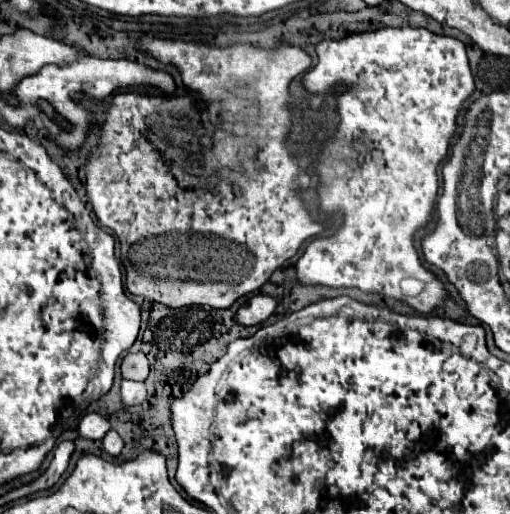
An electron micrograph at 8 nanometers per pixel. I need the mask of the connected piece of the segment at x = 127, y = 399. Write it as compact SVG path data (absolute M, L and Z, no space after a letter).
M122 381L122 403L124 405L138 405L146 399L146 387L138 381Z

